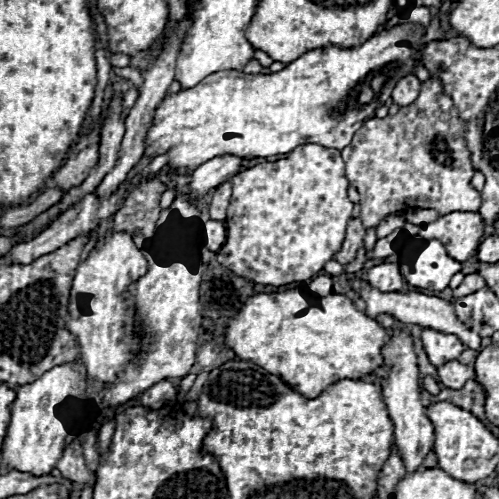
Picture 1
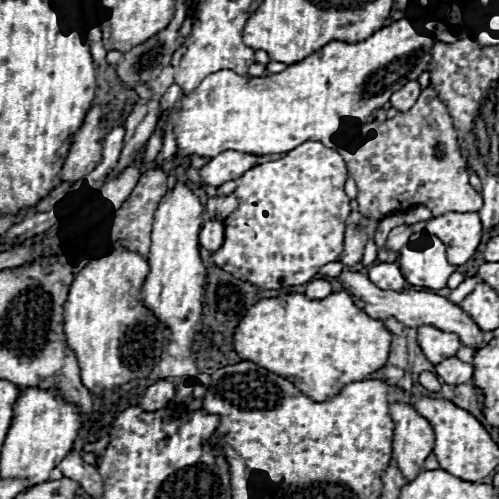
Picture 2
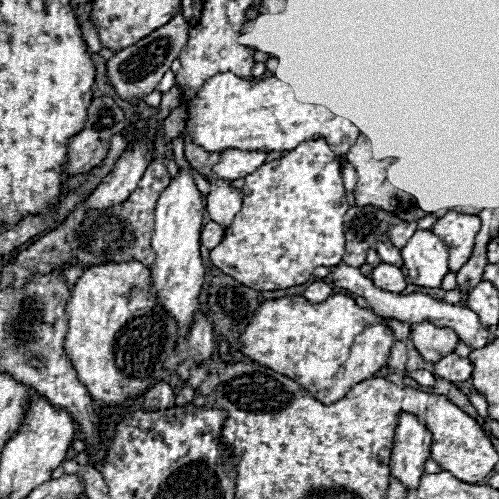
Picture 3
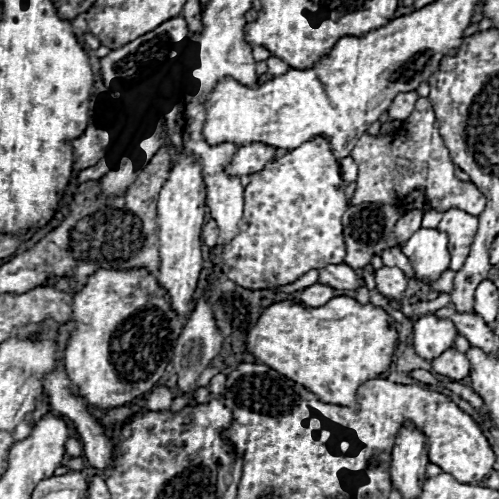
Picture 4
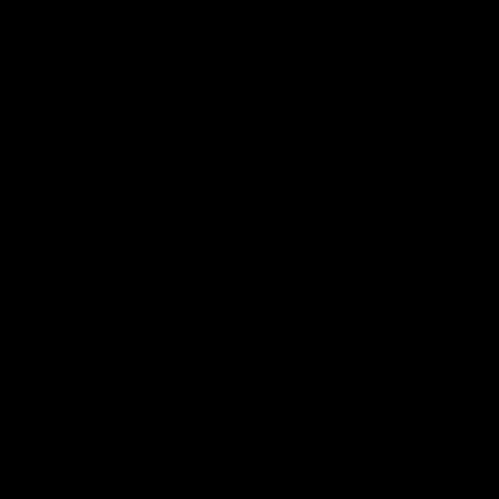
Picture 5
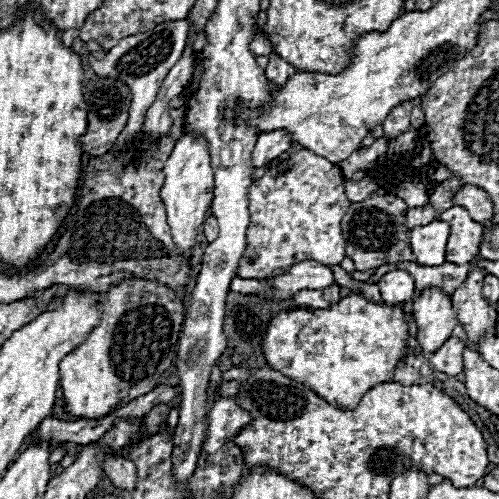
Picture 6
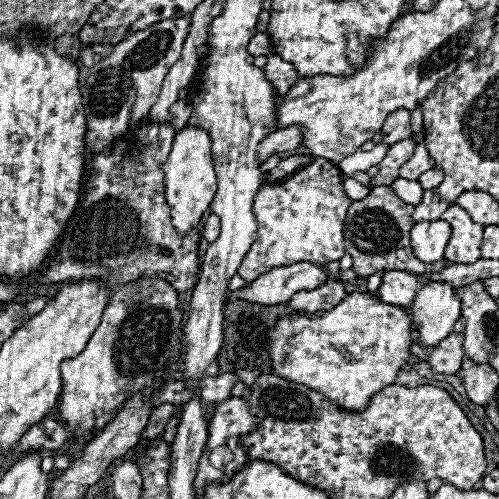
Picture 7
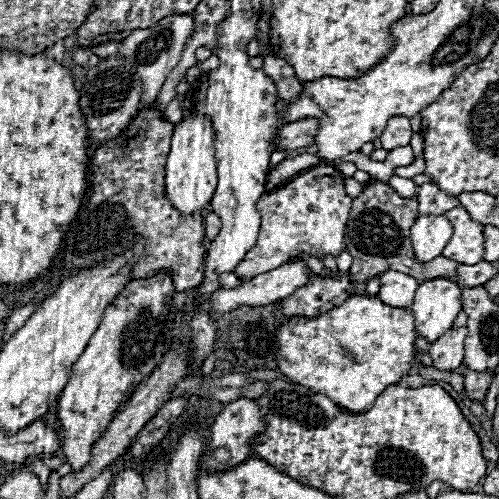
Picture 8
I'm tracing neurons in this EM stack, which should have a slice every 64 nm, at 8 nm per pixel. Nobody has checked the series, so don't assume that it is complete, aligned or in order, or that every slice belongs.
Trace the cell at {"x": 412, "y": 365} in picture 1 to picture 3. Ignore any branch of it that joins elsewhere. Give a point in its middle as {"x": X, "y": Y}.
{"x": 412, "y": 442}

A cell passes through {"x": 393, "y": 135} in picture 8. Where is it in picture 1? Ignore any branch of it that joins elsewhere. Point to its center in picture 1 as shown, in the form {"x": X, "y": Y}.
{"x": 408, "y": 89}

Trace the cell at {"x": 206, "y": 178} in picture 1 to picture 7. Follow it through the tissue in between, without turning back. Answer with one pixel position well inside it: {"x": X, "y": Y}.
{"x": 287, "y": 139}

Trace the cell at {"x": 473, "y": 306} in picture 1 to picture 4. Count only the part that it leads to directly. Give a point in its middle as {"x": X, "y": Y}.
{"x": 487, "y": 295}

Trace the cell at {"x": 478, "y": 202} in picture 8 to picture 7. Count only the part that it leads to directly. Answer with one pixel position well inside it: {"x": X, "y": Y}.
{"x": 482, "y": 206}

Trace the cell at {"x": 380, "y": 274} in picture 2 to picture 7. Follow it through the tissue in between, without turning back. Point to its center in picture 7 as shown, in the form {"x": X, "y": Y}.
{"x": 398, "y": 288}

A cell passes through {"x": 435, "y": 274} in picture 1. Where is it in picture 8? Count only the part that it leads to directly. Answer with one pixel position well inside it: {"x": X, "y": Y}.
{"x": 430, "y": 235}

